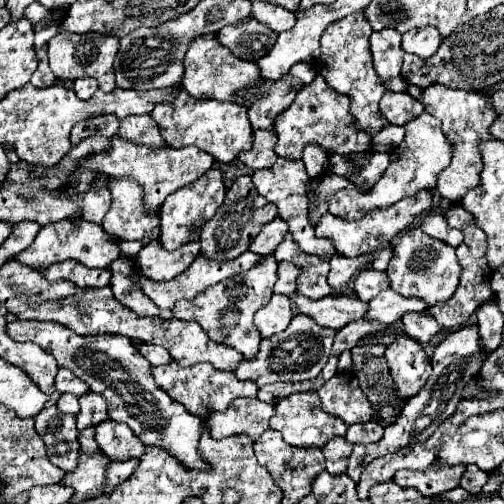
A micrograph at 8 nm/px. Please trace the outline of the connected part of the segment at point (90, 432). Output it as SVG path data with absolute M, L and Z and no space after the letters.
M88 427L86 431L80 431L80 451L94 453L98 449L98 443L94 439L94 427Z

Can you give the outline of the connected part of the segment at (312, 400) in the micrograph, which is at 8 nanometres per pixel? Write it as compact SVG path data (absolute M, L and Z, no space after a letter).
M314 391L292 393L280 403L276 403L276 415L270 419L270 427L280 431L284 435L284 441L296 447L324 447L332 437L336 435L344 437L348 429L348 425L342 419L322 411L318 403L318 395Z

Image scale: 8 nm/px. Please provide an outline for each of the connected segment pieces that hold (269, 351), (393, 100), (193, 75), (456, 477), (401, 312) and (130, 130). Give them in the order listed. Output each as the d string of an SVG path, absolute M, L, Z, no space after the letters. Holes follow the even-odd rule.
M296 315L288 329L272 335L268 339L262 339L260 343L260 351L252 357L252 359L244 359L238 369L236 369L236 377L238 379L250 379L254 381L258 387L264 387L268 383L278 383L278 381L304 381L304 379L316 379L322 371L322 367L326 365L328 357L330 357L330 349L334 343L334 335L336 329L328 329L322 327L318 323L314 323L314 319L310 319L308 315ZM296 335L304 337L302 341L296 339Z
M384 93L380 101L380 111L392 125L406 125L408 121L416 119L424 107L418 99L408 93Z
M202 35L194 43L190 43L190 49L184 57L184 75L182 75L182 87L188 91L194 99L216 99L216 101L232 101L238 105L248 105L244 99L240 99L240 89L254 89L256 99L260 99L268 89L272 81L262 81L258 65L252 61L244 61L234 57L226 47L222 47L216 41L216 35Z
M432 463L424 471L408 471L402 469L394 475L394 483L400 487L414 487L424 497L436 497L444 491L458 487L466 465L446 465L446 463Z
M392 289L382 291L376 299L372 299L368 303L370 311L366 313L366 319L376 319L380 323L396 323L400 321L406 313L410 311L426 311L428 305L422 299L414 299L414 297L402 297Z
M130 115L120 123L120 137L130 139L132 143L142 143L150 147L164 147L166 141L160 135L156 121L150 115Z

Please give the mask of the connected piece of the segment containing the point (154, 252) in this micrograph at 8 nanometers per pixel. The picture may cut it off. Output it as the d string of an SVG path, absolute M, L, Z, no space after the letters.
M152 241L136 255L136 265L146 279L170 281L190 267L200 253L200 241L186 243L182 251L166 251L158 241Z

